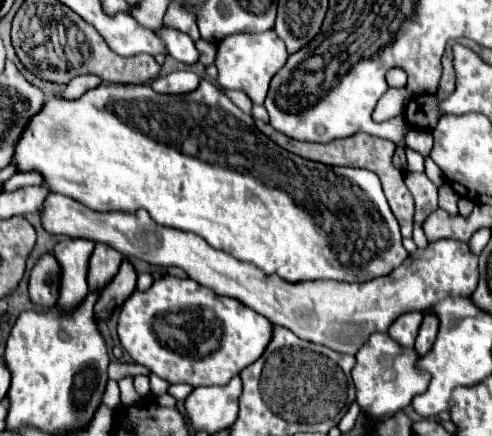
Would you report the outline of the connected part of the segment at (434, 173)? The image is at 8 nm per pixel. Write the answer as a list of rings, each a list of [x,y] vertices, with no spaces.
[[[430,155],[428,157],[424,157],[424,171],[426,171],[426,175],[436,183],[436,185],[440,185],[440,183],[444,183],[444,179],[442,179],[442,173],[440,173],[440,169],[438,169],[438,165],[430,159]]]

